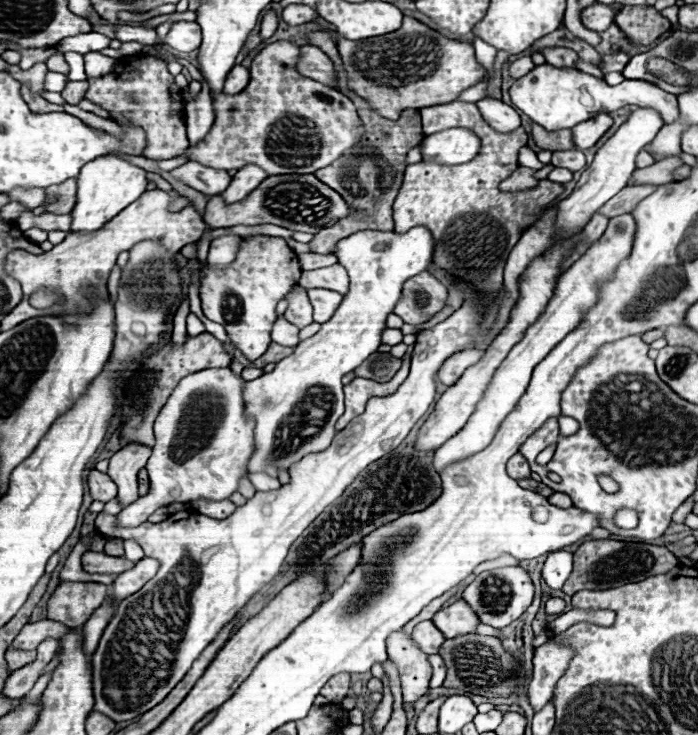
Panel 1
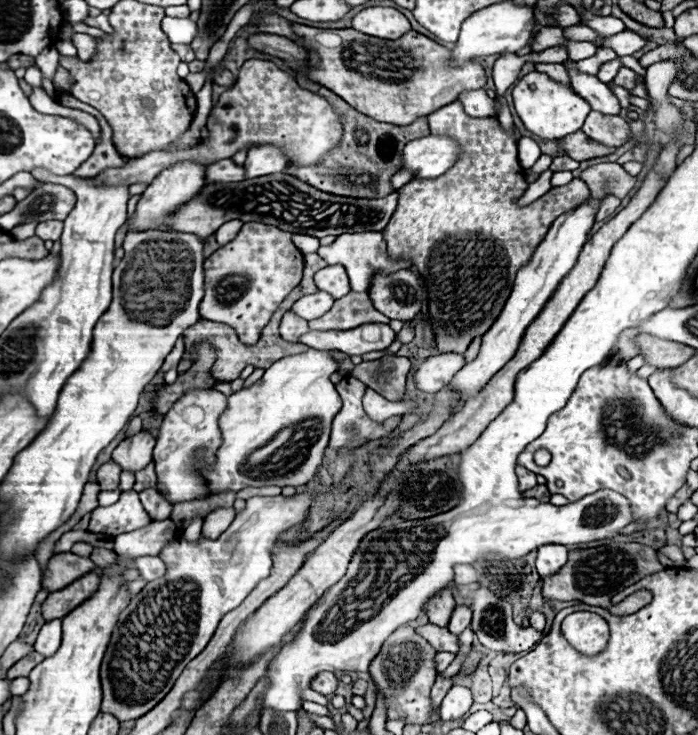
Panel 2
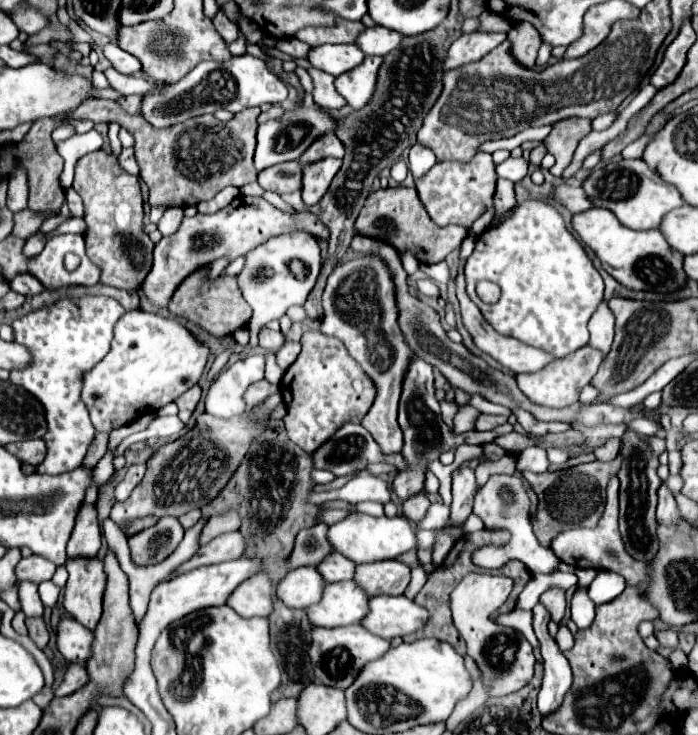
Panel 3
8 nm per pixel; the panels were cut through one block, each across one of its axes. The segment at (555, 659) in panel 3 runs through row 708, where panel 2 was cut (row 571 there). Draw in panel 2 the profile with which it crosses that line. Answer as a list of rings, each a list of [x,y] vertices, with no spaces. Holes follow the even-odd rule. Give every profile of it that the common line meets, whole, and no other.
[[[542,546],[538,548],[538,560],[536,568],[540,576],[550,576],[556,574],[568,560],[568,550],[566,546]]]

